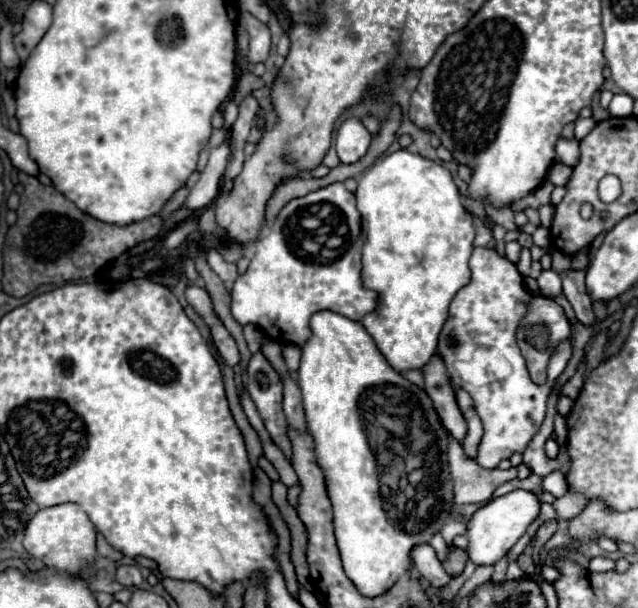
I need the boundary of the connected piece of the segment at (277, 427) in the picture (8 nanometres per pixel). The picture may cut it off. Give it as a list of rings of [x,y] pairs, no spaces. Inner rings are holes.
[[[257,353],[249,361],[247,369],[247,393],[251,395],[271,439],[281,447],[287,459],[291,459],[291,443],[287,439],[287,421],[281,407],[283,385],[269,361]]]

